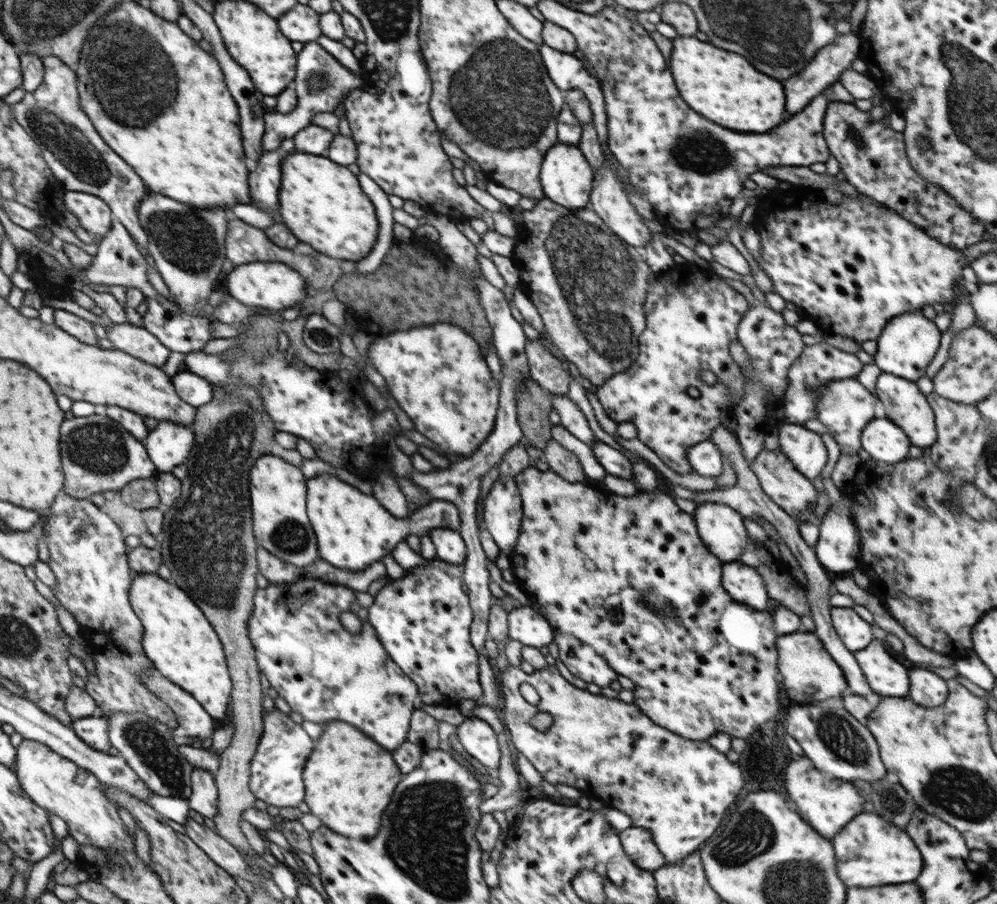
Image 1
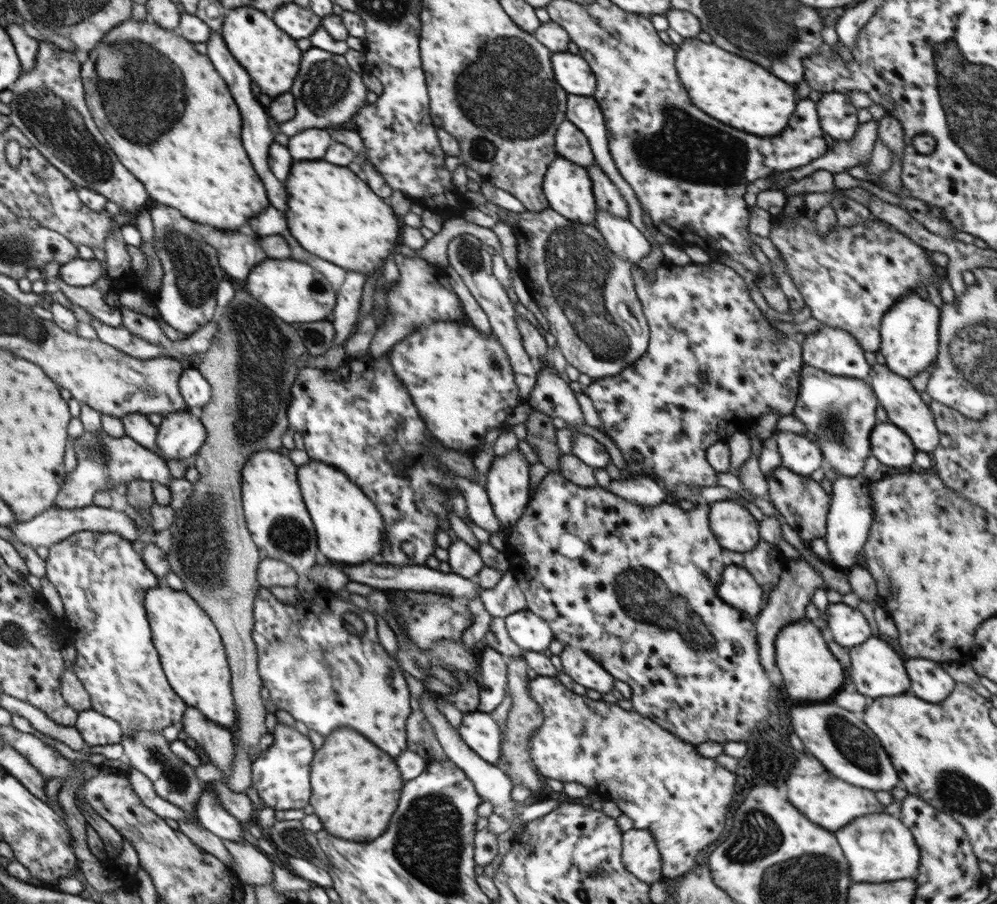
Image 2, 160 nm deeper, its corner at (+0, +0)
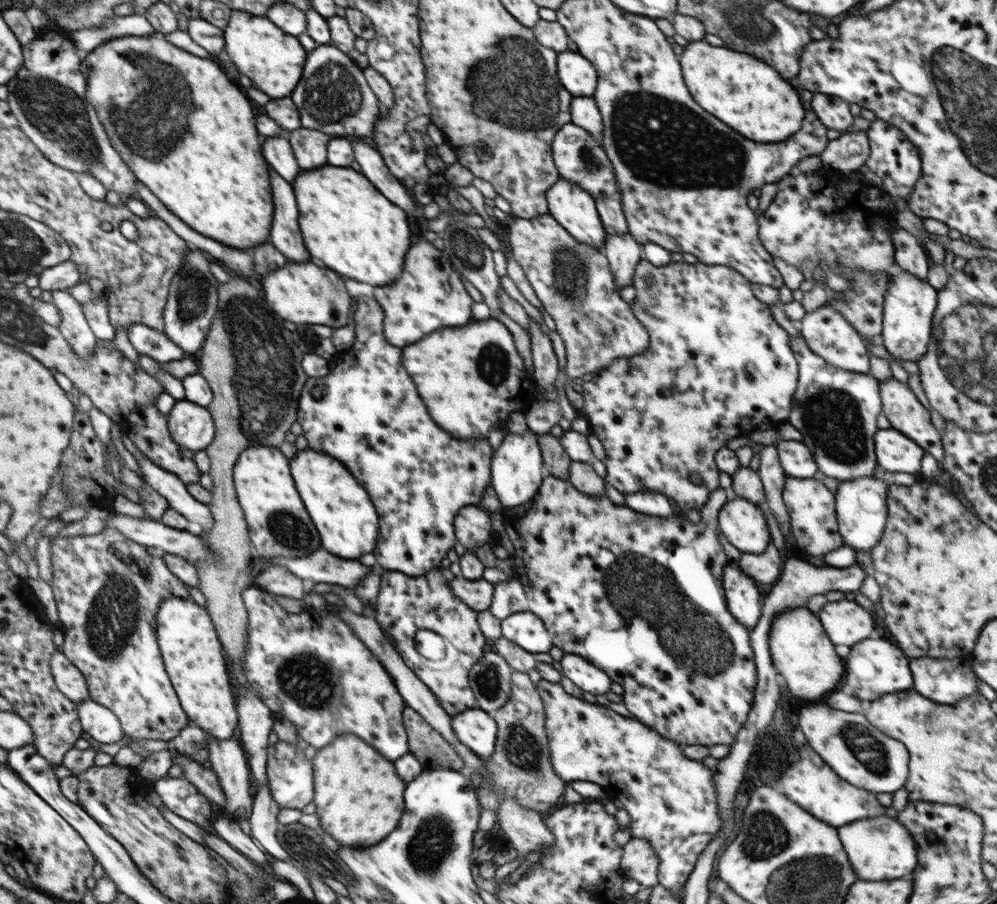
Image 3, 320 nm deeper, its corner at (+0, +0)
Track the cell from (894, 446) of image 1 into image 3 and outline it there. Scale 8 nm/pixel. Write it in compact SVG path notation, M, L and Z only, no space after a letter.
M892 428L879 429L874 436L877 463L882 470L920 474L922 457L926 453L921 446Z

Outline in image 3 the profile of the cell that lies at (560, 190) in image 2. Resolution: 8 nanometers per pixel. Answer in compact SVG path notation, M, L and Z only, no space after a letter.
M561 176L546 193L549 214L578 242L602 247L607 232L598 214L595 198Z

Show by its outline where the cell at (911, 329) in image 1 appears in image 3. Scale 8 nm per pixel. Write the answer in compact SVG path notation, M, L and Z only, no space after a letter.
M901 269L895 272L884 298L882 333L879 338L893 359L918 362L924 358L932 342L933 316L936 310L937 291L927 280Z

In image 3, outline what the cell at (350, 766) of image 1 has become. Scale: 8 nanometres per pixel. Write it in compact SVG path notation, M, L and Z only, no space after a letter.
M344 734L332 740L328 748L318 749L311 763L316 814L326 834L336 842L356 848L372 846L396 830L404 814L404 782L390 760L384 760L384 756L358 736Z

